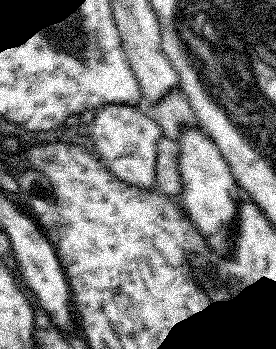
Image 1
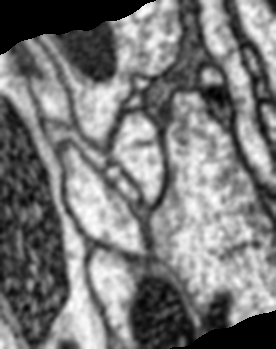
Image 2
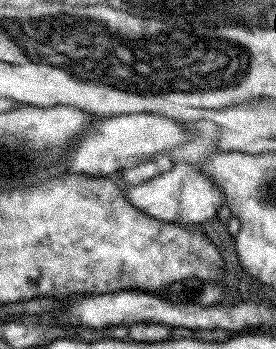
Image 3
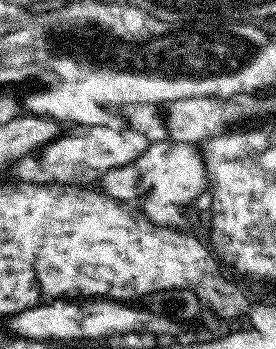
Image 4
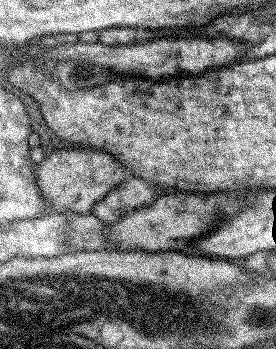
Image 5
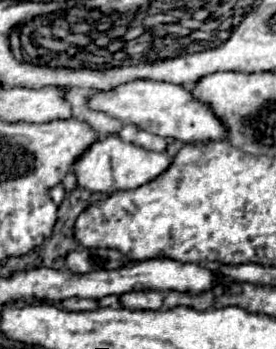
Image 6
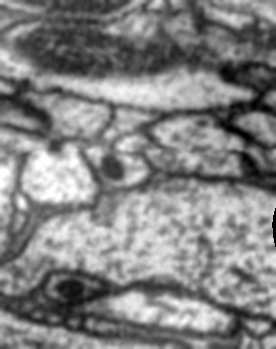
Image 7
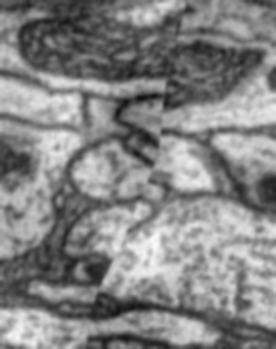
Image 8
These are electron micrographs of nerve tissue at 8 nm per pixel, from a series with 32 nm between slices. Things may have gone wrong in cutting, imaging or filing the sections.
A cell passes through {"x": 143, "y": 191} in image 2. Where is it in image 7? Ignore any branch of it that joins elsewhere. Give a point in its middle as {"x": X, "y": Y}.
{"x": 53, "y": 175}

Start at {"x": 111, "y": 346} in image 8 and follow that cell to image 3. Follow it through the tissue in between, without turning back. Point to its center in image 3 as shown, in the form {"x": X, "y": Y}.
{"x": 151, "y": 332}

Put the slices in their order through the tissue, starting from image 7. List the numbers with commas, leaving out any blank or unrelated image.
7, 4, 5, 1, 8, 3, 6, 2

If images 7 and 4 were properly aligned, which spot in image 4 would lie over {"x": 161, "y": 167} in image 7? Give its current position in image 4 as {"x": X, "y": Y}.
{"x": 89, "y": 178}

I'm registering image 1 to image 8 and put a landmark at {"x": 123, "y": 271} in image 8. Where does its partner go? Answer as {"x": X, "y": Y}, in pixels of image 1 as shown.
{"x": 85, "y": 200}

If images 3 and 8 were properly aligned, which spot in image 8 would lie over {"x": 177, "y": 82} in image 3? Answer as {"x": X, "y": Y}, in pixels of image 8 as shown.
{"x": 92, "y": 67}

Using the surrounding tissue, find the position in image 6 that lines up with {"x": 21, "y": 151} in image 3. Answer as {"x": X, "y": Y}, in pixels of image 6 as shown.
{"x": 271, "y": 118}

